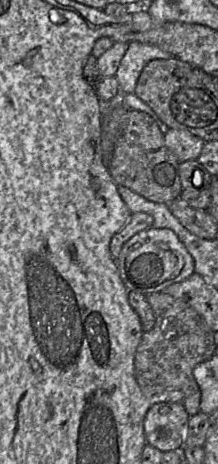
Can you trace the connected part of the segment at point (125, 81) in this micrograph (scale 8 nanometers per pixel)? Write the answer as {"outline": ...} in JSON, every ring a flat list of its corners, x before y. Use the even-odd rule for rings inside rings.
{"outline":[[130,42,115,74,119,91,124,94,134,93,138,78,146,64,156,59,171,57,173,55,158,46]]}

